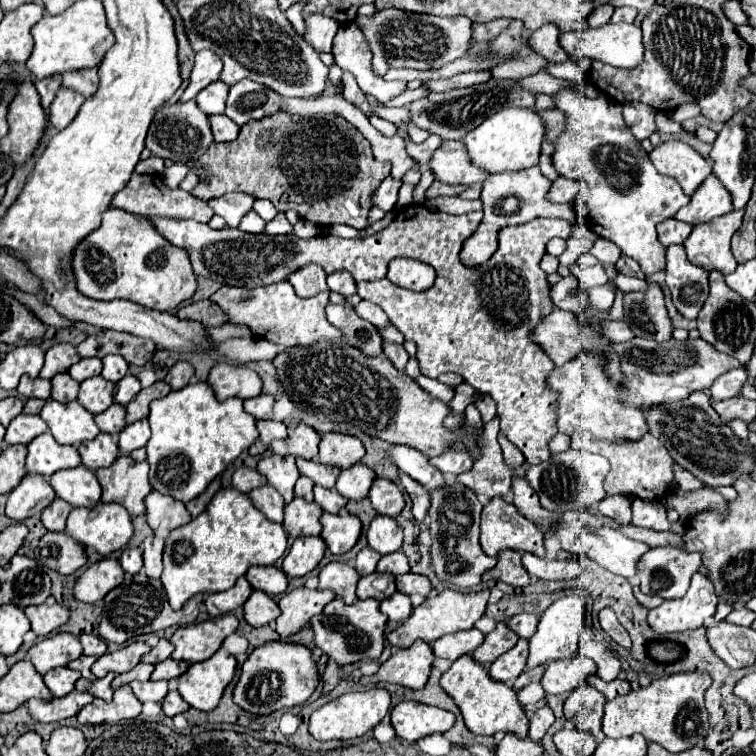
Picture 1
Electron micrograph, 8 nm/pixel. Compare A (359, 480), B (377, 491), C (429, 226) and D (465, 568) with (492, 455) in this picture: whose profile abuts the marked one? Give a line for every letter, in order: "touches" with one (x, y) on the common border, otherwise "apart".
A: apart
B: apart
C: touches (499, 422)
D: touches (466, 486)

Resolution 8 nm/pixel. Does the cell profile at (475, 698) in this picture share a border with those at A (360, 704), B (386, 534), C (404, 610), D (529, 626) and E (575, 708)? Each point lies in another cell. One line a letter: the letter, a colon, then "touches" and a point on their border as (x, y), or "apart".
A: apart
B: apart
C: apart
D: apart
E: apart

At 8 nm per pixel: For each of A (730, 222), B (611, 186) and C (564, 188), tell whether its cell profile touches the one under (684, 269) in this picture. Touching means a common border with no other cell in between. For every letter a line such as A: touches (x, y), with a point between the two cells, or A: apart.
A: touches (691, 261)
B: touches (665, 260)
C: apart

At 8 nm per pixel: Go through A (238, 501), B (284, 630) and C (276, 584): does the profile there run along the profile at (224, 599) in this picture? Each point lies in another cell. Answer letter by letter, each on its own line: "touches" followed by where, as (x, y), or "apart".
A: touches (226, 589)
B: apart
C: touches (248, 582)

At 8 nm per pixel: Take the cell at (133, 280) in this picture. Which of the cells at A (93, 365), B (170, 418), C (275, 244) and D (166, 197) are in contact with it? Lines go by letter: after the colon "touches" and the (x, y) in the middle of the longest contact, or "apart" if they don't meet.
A: apart
B: apart
C: touches (175, 245)
D: touches (131, 212)

